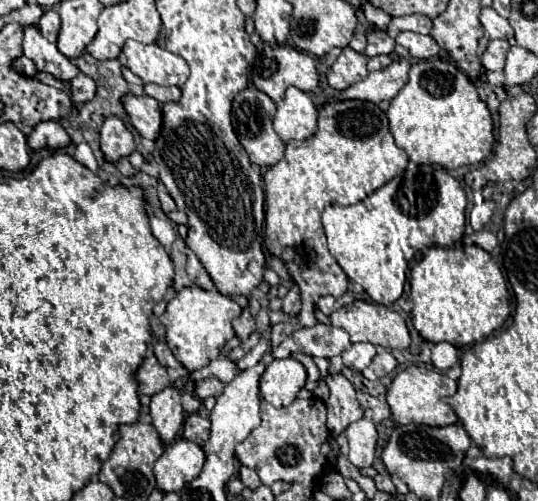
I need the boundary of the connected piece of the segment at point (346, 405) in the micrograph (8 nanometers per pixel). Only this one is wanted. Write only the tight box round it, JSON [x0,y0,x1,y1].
[314,359,362,437]

